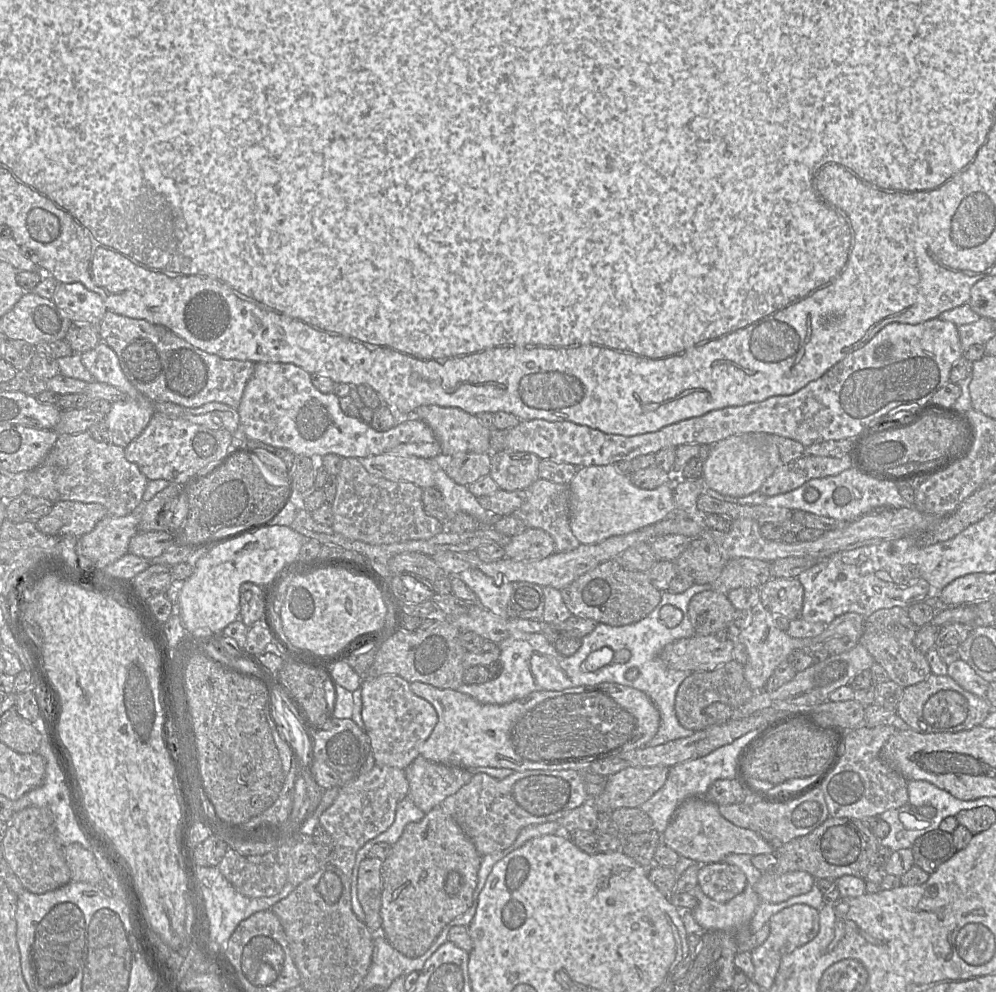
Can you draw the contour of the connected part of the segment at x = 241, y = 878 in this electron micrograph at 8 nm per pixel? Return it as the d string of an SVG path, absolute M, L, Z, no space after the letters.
M229 848L217 867L237 892L250 898L273 896L279 893L287 882L287 870L277 862L275 852L243 856Z

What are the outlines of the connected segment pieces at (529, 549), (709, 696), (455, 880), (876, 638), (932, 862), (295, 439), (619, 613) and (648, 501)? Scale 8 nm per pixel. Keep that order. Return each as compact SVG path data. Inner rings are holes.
M528 528L511 537L504 550L506 558L514 561L538 561L555 553L555 543L544 530Z
M735 659L712 671L693 672L684 679L678 688L675 710L680 724L690 730L699 731L717 722L706 715L705 708L715 702L722 702L736 708L747 702L755 693L744 677L744 665Z
M441 806L426 813L418 822L409 823L391 852L382 862L382 928L393 948L409 958L425 954L451 921L464 914L473 903L482 856L456 821Z
M896 606L880 609L867 617L859 639L859 643L868 650L875 662L884 667L890 680L903 688L924 681L932 673L926 655L914 646L917 630L907 609Z
M941 829L930 830L918 837L911 847L914 865L919 866L928 874L948 861L958 850L951 833Z
M255 363L237 409L240 435L245 440L257 440L310 458L330 453L358 459L380 454L413 455L426 459L442 457L441 445L425 422L403 417L393 428L377 431L359 417L346 415L339 399L334 393L325 394L315 388L310 374L292 363Z
M616 559L601 563L560 592L572 616L610 626L625 626L642 620L656 608L662 596L662 592L651 584L646 572L626 570Z
M613 465L579 467L569 483L570 526L581 545L598 544L613 537L626 535L654 525L676 511L673 484L653 490L636 487L630 475L620 473Z

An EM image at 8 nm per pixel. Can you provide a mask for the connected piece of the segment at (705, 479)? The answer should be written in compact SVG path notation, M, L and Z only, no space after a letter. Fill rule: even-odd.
M744 433L722 439L709 446L703 463L702 482L723 495L743 497L759 491L764 481L781 466L777 445L769 433Z

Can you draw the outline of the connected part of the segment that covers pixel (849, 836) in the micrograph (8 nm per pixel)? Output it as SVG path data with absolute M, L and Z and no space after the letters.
M829 816L810 833L796 837L775 849L777 863L768 872L784 874L806 871L815 879L824 878L833 881L845 875L865 879L878 847L879 839L860 819Z

